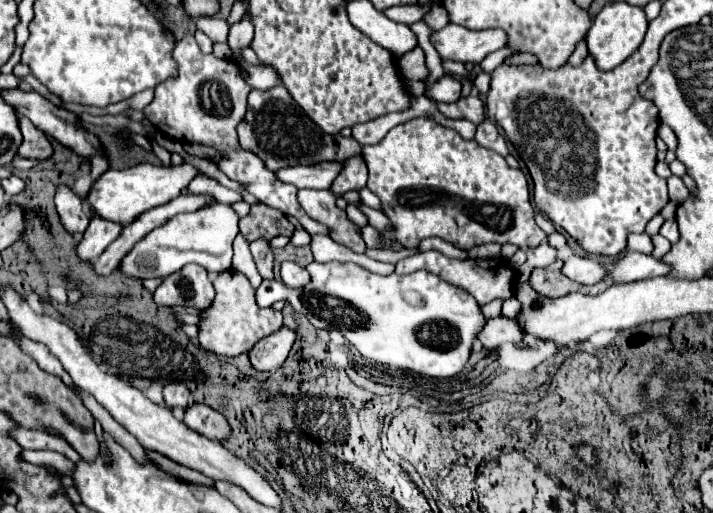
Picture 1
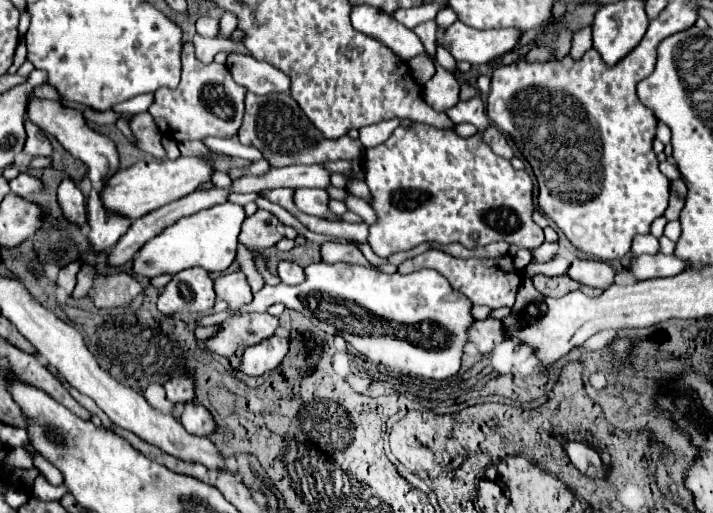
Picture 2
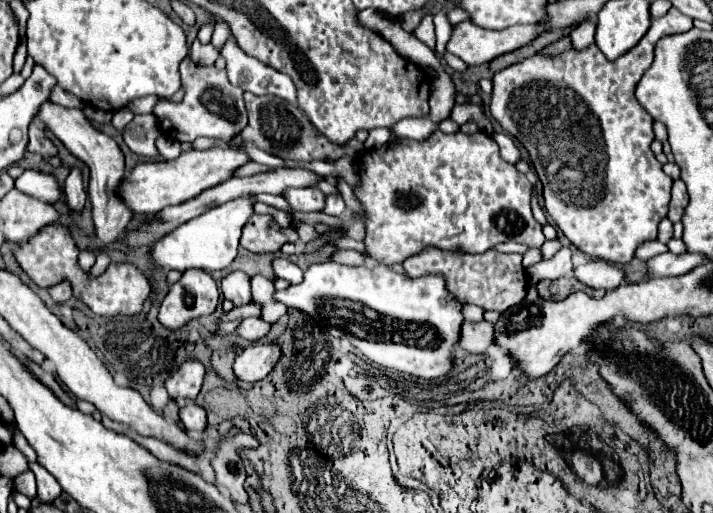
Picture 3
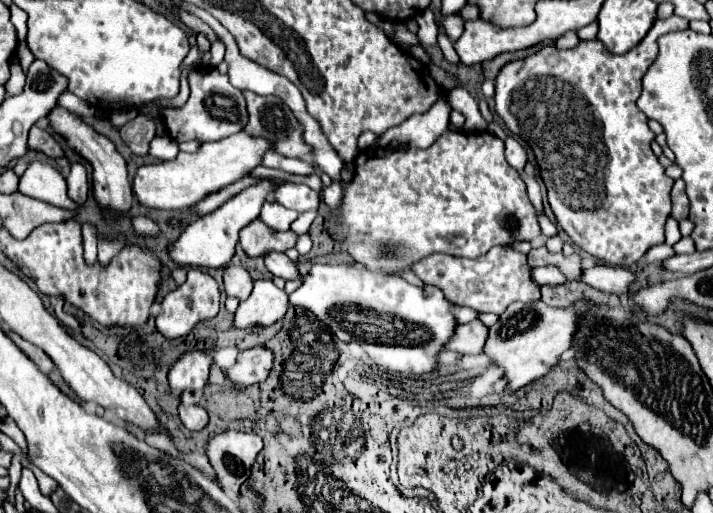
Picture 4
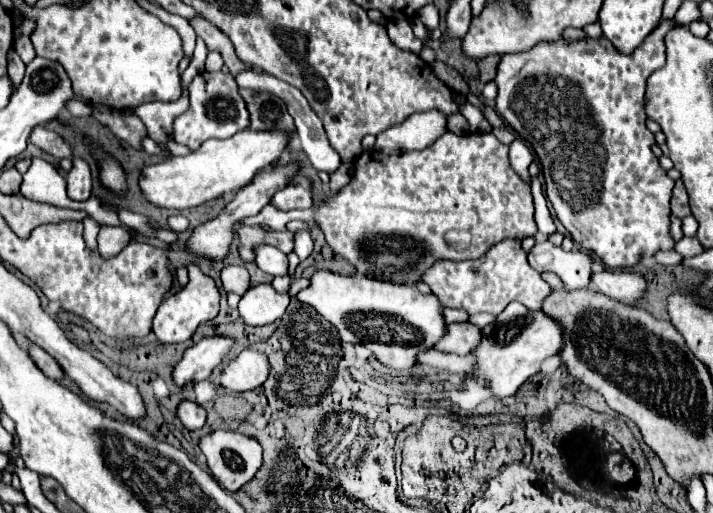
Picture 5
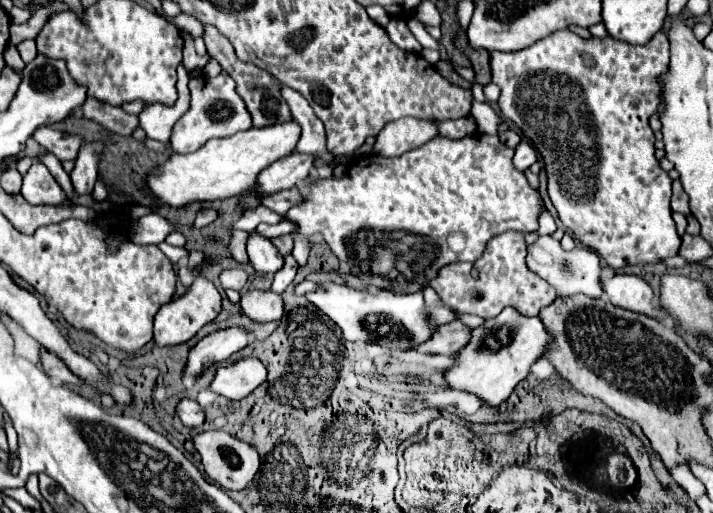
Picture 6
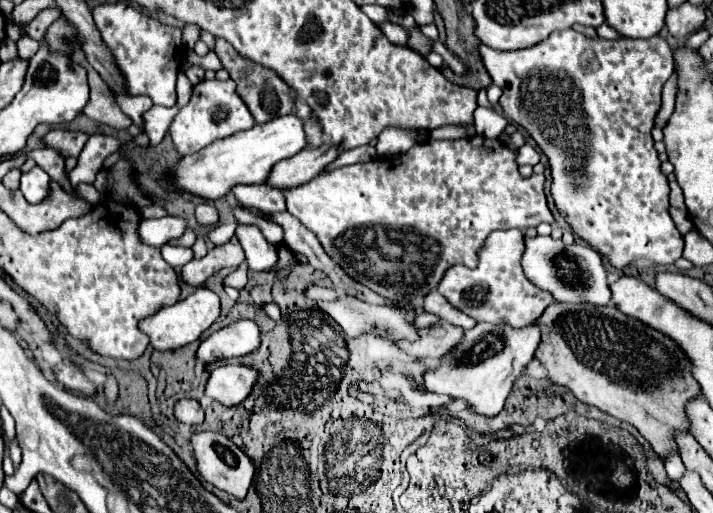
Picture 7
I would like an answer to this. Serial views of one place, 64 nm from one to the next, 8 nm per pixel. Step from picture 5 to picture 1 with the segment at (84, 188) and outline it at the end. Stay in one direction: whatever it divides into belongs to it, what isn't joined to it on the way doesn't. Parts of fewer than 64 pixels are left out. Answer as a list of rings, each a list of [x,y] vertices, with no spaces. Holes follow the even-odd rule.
[[[60,184],[56,188],[56,208],[58,208],[60,220],[68,232],[80,236],[88,228],[90,216],[86,212],[84,200],[76,192],[72,192],[70,186]]]

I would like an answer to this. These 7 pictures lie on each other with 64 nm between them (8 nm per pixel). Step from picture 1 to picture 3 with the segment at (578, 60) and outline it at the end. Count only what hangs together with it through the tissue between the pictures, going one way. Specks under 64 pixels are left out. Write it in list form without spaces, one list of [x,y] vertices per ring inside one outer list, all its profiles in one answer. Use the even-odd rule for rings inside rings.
[[[588,20],[588,22],[580,24],[578,28],[574,28],[570,32],[574,48],[588,48],[594,42],[594,34],[596,34],[596,22],[594,20]]]

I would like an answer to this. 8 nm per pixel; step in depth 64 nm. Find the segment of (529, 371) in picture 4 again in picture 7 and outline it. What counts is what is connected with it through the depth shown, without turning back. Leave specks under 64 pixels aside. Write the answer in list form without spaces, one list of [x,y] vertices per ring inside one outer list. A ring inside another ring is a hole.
[[[476,324],[464,330],[464,338],[450,352],[440,358],[440,366],[424,374],[420,386],[422,392],[446,394],[450,398],[460,398],[470,404],[470,408],[486,418],[494,418],[502,412],[504,400],[512,390],[514,380],[522,374],[524,366],[534,358],[540,344],[540,330],[536,324],[528,328],[496,328],[494,324]]]

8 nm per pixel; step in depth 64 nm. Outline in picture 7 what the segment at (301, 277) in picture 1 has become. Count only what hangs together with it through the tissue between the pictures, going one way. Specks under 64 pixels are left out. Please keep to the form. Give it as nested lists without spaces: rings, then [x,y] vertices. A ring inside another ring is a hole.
[[[238,224],[236,234],[234,234],[244,248],[246,262],[250,270],[262,272],[264,268],[270,268],[276,262],[276,246],[270,244],[258,226],[248,226],[248,224]]]

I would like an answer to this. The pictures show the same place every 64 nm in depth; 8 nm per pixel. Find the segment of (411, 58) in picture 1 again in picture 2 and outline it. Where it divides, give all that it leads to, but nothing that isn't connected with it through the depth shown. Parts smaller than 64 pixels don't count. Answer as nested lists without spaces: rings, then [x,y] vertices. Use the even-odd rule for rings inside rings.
[[[416,56],[408,64],[412,68],[412,76],[416,76],[416,80],[422,82],[422,84],[426,84],[434,76],[436,68],[434,68],[434,64],[426,56]]]

